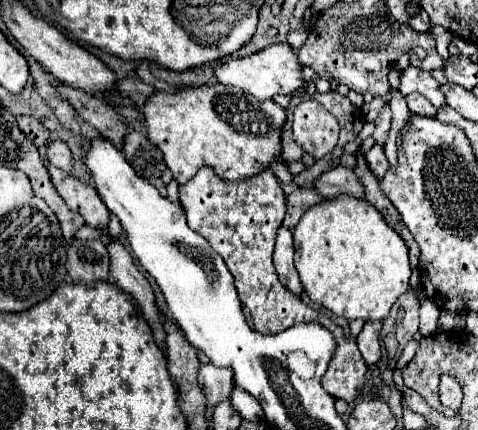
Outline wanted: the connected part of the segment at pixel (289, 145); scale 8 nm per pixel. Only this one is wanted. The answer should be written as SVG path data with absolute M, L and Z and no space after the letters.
M287 111L287 115L287 120L281 131L281 153L279 153L279 159L281 161L297 161L297 159L302 157L304 151L292 138L293 113Z

